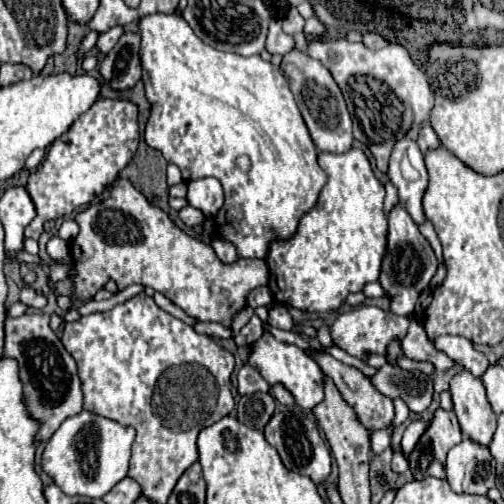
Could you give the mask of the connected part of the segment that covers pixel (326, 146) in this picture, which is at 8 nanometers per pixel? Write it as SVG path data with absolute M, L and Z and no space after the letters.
M292 50L284 56L282 64L280 64L284 76L288 78L290 90L294 94L294 100L298 104L298 110L308 126L308 132L316 144L316 148L320 152L332 152L332 154L340 154L352 148L352 118L346 110L346 102L342 98L340 88L336 86L332 74L314 58L310 58L308 54L300 52L300 50Z

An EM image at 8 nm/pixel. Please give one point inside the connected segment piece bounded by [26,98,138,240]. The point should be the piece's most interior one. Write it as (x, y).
(79, 165)

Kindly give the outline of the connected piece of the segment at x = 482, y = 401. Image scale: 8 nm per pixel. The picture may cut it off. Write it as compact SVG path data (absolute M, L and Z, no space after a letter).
M462 370L450 380L454 414L466 436L488 446L496 430L496 414L486 398L486 388L472 372Z

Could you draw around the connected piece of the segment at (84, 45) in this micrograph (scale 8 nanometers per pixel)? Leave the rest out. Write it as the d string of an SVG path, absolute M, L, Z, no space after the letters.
M90 32L90 34L86 34L84 38L82 38L82 42L80 42L80 48L78 48L78 58L84 58L92 48L94 48L94 44L96 44L96 40L98 40L98 34L96 32Z

